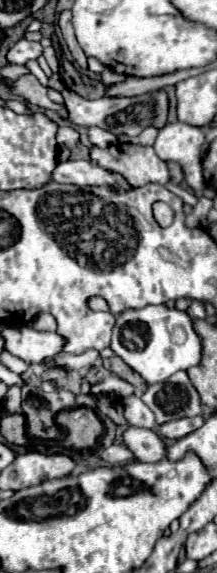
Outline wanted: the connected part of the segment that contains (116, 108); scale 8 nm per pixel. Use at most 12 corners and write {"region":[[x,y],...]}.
{"region":[[71,90],[67,120],[137,136],[167,122],[167,94],[85,100]]}

